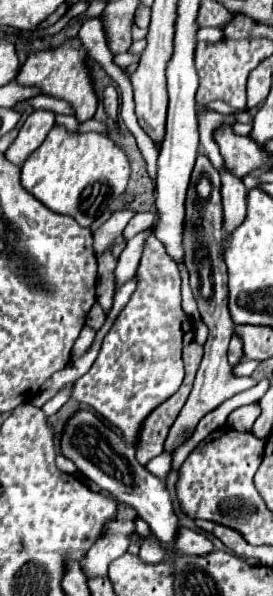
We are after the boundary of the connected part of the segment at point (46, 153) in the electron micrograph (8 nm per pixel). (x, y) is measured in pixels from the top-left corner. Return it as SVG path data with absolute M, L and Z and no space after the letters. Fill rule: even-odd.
M59 125L59 127L51 129L51 133L43 141L43 145L39 145L35 149L35 153L31 153L31 157L27 157L27 161L23 163L21 185L51 211L61 213L61 215L71 215L71 217L75 217L75 221L81 227L91 227L91 223L111 205L111 201L125 191L129 173L131 173L131 169L129 169L127 155L107 135L103 135L103 133L67 133L65 127Z

